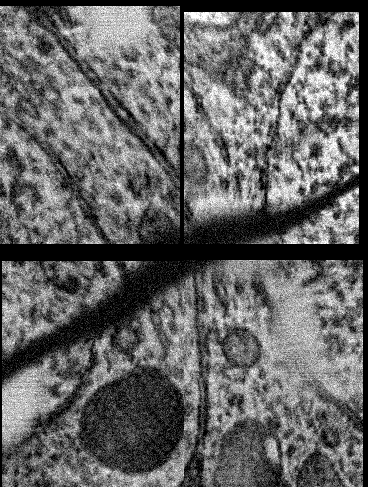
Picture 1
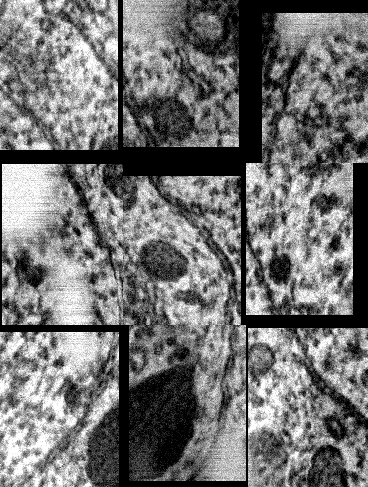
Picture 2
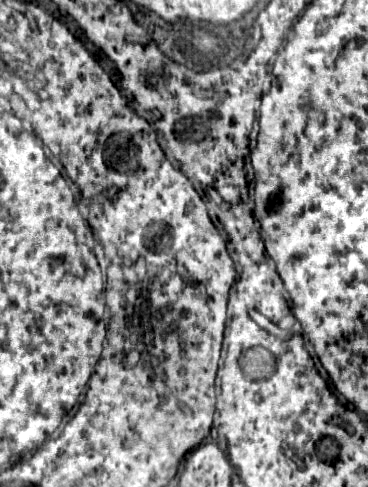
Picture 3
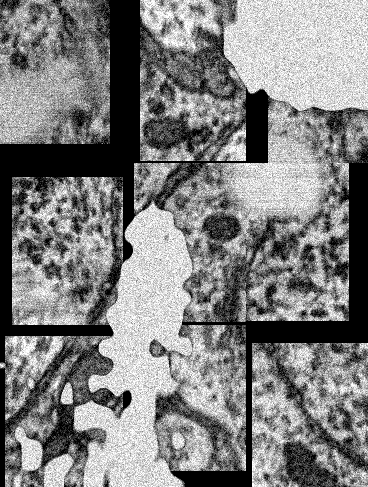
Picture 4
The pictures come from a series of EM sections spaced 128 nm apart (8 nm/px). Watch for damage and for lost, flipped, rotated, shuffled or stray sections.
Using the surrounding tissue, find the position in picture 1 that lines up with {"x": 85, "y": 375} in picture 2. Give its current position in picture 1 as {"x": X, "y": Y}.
{"x": 71, "y": 355}

